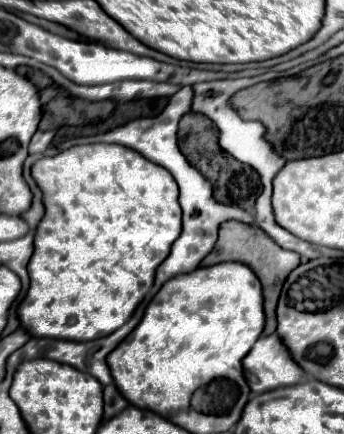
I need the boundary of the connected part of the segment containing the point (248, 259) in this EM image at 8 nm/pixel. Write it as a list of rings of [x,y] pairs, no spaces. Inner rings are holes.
[[[227,220],[219,226],[219,240],[217,240],[213,252],[201,262],[201,266],[211,266],[211,264],[227,262],[227,260],[243,262],[243,264],[251,266],[253,272],[259,276],[259,280],[263,284],[263,296],[265,296],[265,334],[275,334],[275,330],[277,330],[275,304],[279,300],[279,292],[281,292],[289,272],[299,266],[299,254],[291,252],[291,250],[285,250],[279,244],[275,244],[255,224],[245,224],[245,222],[239,222],[239,220]]]

